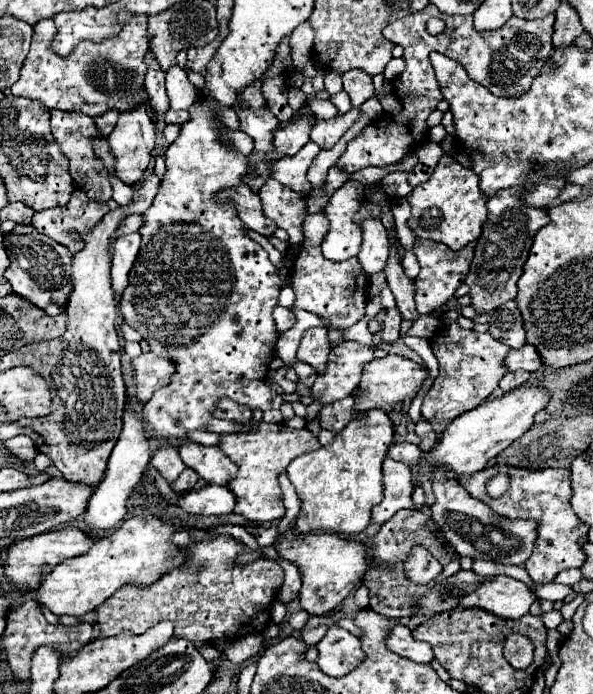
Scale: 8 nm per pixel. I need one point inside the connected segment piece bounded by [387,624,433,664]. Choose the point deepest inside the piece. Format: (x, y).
(400, 641)

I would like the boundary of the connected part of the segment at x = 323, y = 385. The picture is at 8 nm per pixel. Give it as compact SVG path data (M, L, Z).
M343 342L331 348L327 370L317 376L313 386L313 400L325 406L349 396L361 378L361 368L373 358L373 352L375 344L363 346L359 342Z

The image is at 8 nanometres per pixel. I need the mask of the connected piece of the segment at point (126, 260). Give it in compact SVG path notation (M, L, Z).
M135 232L135 234L127 234L127 236L117 238L113 244L111 286L113 286L115 294L121 294L127 288L127 276L129 276L129 270L133 268L135 258L137 258L139 242L141 242L141 236Z

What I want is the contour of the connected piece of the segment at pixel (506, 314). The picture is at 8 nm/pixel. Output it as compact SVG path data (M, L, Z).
M513 300L507 302L505 306L493 310L491 322L489 322L489 334L495 340L507 344L509 348L525 346L525 330L523 330L521 314Z

